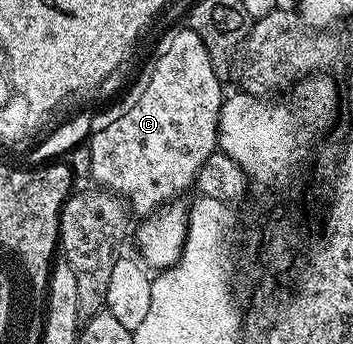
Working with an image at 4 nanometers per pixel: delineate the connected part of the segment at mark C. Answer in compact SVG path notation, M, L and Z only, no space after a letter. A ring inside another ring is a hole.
M188 27L168 30L159 39L158 46L154 49L154 58L143 67L142 74L138 77L138 82L127 91L126 98L115 109L107 111L106 117L110 122L102 126L99 124L89 135L88 144L90 146L90 154L92 155L90 177L93 184L111 193L117 193L119 197L128 202L129 208L135 214L137 214L136 212L139 213L139 218L142 219L157 212L162 206L179 200L183 195L186 195L182 193L188 192L190 188L193 190L198 180L198 172L204 166L204 161L218 149L218 120L220 119L220 111L222 110L222 102L224 100L222 81L218 78L218 73L219 70L212 63L212 59L208 55L208 47L204 47L204 42L200 40L200 35L196 35L196 31L192 31Z

